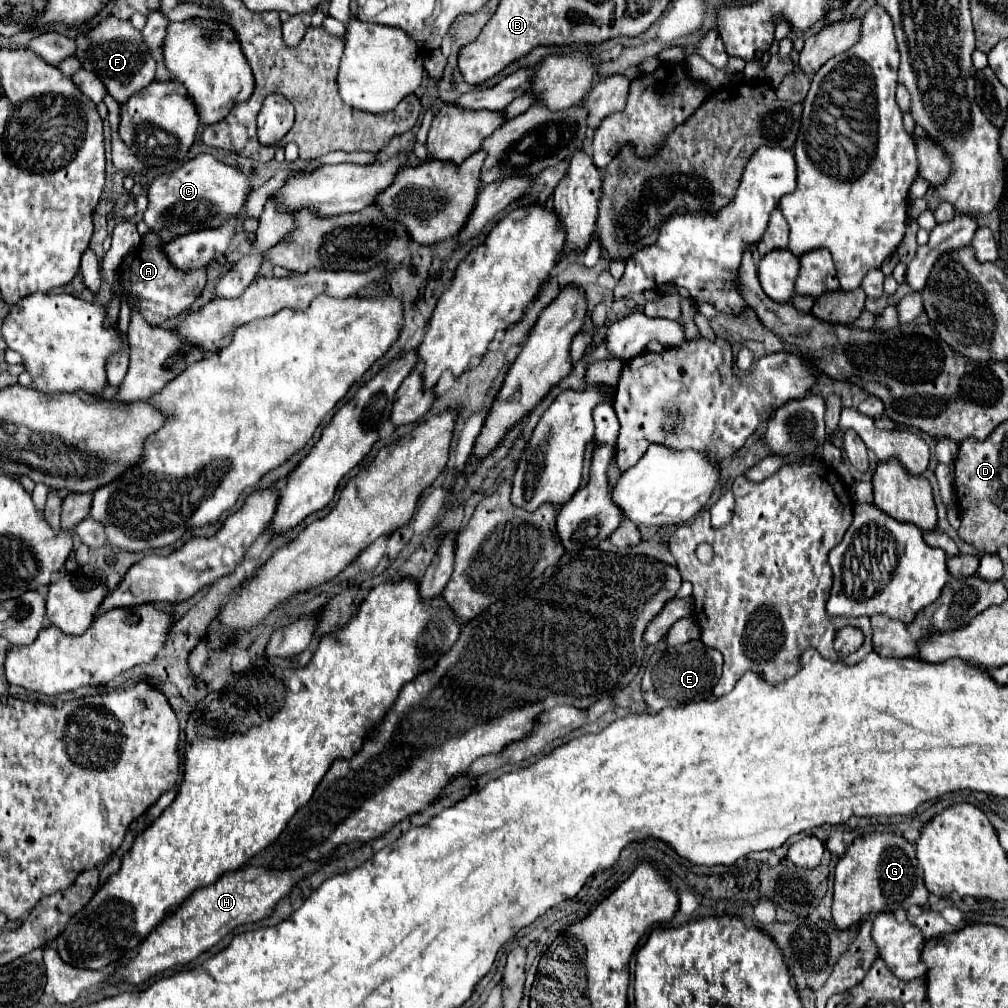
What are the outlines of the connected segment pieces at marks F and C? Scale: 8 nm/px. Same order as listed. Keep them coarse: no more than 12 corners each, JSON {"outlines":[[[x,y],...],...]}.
{"outlines":[[[130,21],[78,35],[76,57],[118,105],[154,81],[156,59]],[[200,153],[148,191],[144,221],[176,235],[244,209],[242,171]]]}

